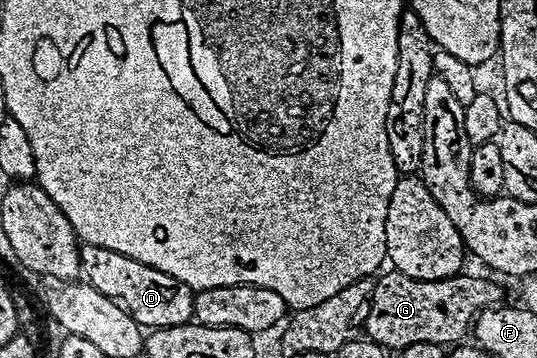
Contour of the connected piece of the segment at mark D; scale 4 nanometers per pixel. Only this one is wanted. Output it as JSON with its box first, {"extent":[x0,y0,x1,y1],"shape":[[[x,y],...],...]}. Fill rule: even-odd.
{"extent":[80,243,193,328],"shape":[[[84,243],[80,248],[80,270],[89,285],[98,289],[102,297],[114,301],[141,328],[177,327],[192,319],[193,288],[142,261],[114,253],[114,249]]]}

